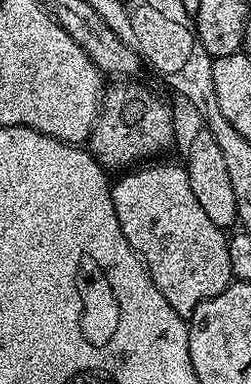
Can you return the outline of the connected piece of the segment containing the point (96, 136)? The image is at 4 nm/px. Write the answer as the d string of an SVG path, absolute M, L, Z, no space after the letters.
M125 79L119 85L113 85L104 90L101 112L97 115L97 121L93 130L89 133L87 148L94 159L106 170L120 170L122 167L133 167L138 163L148 162L156 153L169 149L173 145L173 109L157 93L152 93L145 85L133 85L132 80Z

